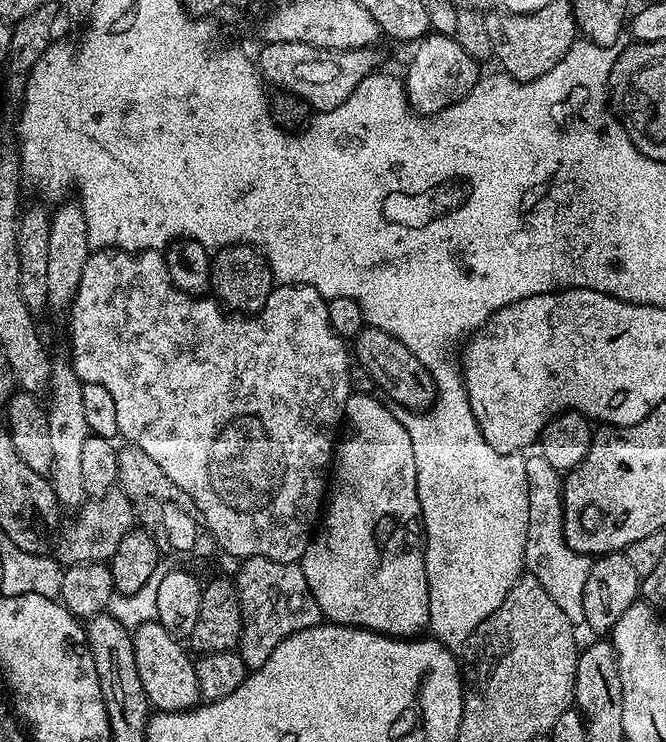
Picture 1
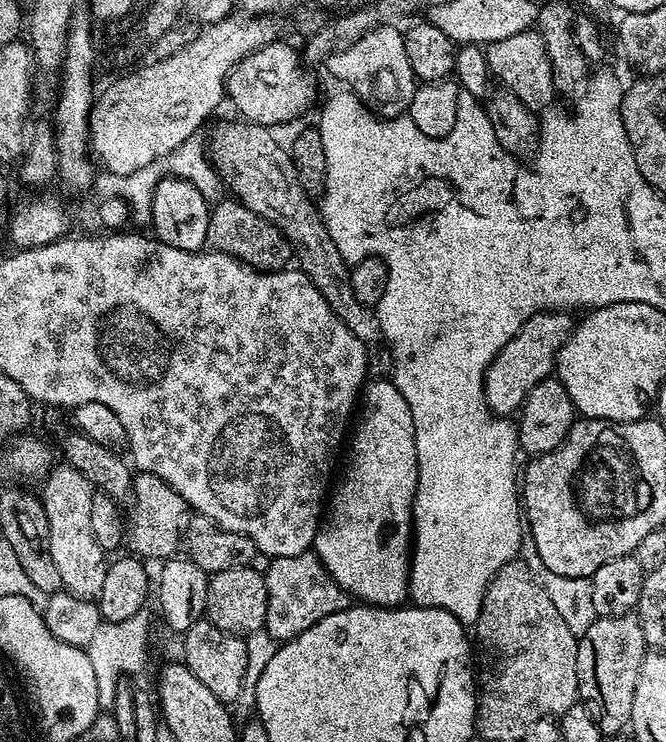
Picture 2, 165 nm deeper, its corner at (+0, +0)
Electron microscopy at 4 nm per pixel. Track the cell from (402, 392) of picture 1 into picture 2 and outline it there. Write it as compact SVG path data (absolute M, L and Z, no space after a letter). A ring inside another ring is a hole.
M243 118L235 119L222 121L213 130L212 141L207 141L206 144L210 163L215 168L217 176L220 177L223 187L229 188L232 191L229 193L241 204L246 205L250 210L254 210L254 214L258 214L262 218L266 218L266 222L278 226L280 233L290 242L299 271L306 273L310 282L314 282L318 294L322 294L322 298L326 298L326 306L330 306L330 310L334 310L334 314L340 319L342 326L346 326L346 330L350 330L350 334L354 334L354 338L361 340L365 346L375 345L381 339L380 319L376 317L375 311L371 307L358 302L352 293L350 266L344 261L342 254L338 254L338 246L334 246L334 238L330 238L330 234L326 230L319 207L302 186L302 182L298 178L298 170L292 161L291 151L285 145L283 148L272 137L273 129L271 127L262 124L250 124Z

